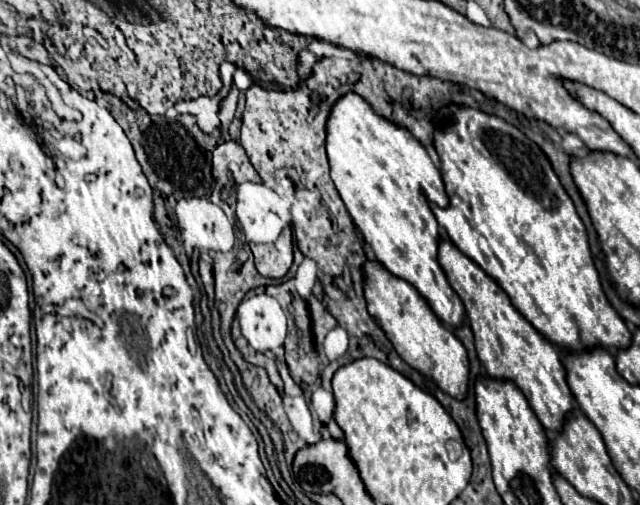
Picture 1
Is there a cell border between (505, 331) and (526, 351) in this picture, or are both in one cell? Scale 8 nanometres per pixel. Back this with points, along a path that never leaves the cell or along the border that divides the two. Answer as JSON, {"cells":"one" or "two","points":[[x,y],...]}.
{"cells":"one","points":[[513,347]]}

